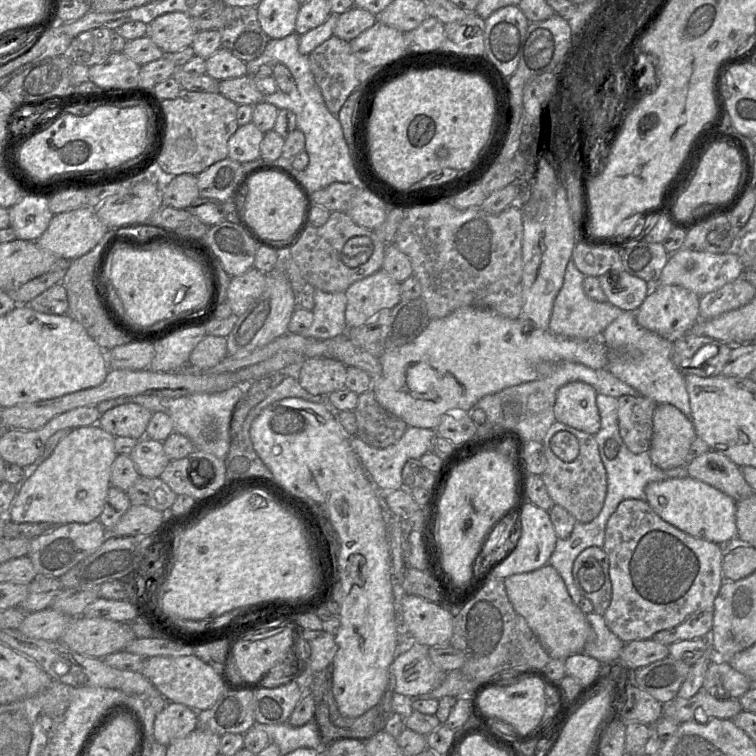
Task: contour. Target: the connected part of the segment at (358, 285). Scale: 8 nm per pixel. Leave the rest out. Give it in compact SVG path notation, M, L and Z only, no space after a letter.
M384 270L377 272L352 283L346 290L347 305L345 310L345 321L347 328L355 328L373 319L382 310L396 306L402 299L400 295L400 283L392 278Z

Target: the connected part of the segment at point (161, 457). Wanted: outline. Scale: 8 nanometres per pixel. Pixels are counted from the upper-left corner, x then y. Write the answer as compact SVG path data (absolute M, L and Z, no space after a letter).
M143 437L129 455L142 477L159 478L170 459L164 452L163 443Z

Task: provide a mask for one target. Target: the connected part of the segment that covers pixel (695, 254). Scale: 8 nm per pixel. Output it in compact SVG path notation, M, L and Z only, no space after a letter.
M681 248L669 254L668 261L662 269L658 284L682 286L694 292L699 297L734 281L741 277L744 272L742 257L737 251L711 253Z

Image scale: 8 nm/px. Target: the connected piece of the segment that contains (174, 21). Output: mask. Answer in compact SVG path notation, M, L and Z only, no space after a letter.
M171 12L149 23L146 35L164 54L173 54L191 46L197 32L192 17L182 12Z

